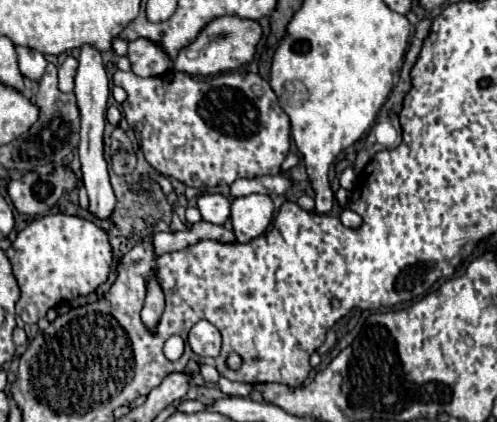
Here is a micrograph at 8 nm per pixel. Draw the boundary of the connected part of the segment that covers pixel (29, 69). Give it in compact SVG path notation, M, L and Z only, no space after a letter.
M16 47L18 53L18 67L20 73L32 81L40 81L46 69L46 59L42 53L34 51L34 49L26 49L26 47Z

